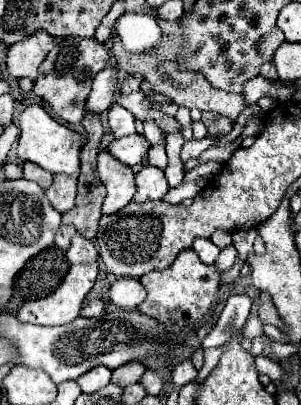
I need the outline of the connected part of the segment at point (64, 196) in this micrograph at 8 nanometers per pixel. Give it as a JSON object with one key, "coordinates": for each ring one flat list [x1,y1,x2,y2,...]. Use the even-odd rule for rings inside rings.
{"coordinates":[[54,175,54,183,46,191,46,197,58,213,66,213,74,207,76,181,78,181,78,175]]}

